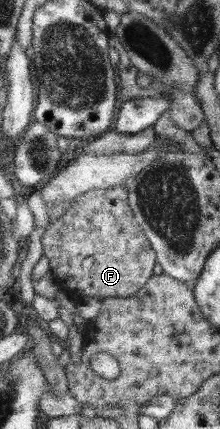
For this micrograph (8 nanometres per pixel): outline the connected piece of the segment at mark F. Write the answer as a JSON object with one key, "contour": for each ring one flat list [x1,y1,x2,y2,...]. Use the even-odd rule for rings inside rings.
{"contour":[[127,186,97,188,81,194,70,205,64,216,52,221,43,234,43,255,51,263,52,275,66,291,76,291,82,297,91,297,103,302,113,297,131,298,148,285,158,264,157,254,147,234,135,222,135,212,129,203]]}

